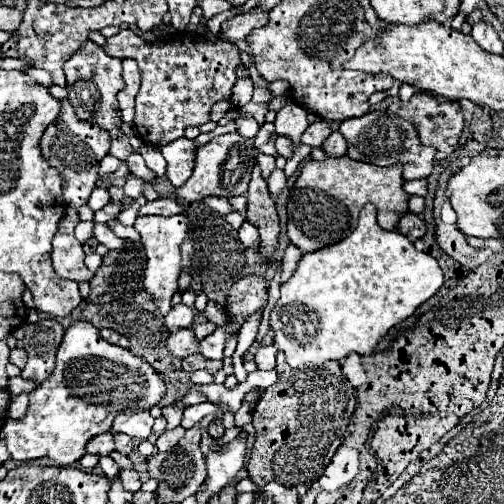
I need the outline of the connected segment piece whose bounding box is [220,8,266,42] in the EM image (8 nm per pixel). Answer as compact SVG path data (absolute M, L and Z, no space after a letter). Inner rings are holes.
M254 8L250 12L244 12L244 14L238 14L230 20L226 20L220 28L220 34L230 40L230 42L238 42L238 40L244 40L246 36L250 36L250 32L258 26L264 26L266 24L266 12Z

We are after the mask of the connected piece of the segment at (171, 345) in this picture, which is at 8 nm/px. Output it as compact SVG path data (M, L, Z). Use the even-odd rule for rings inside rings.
M190 328L188 330L174 330L166 338L166 348L172 356L186 358L186 356L198 352L198 340Z

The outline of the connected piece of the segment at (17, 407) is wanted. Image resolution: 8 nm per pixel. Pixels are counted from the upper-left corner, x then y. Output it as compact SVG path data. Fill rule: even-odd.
M28 394L14 396L10 406L8 406L8 416L10 418L22 418L26 414L26 406L28 406Z

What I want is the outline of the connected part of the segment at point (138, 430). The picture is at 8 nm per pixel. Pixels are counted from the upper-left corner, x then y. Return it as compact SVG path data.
M140 410L136 414L124 414L124 412L120 412L114 418L112 430L114 432L124 432L124 434L128 434L132 438L148 438L152 424L154 424L154 418L150 416L148 410Z

